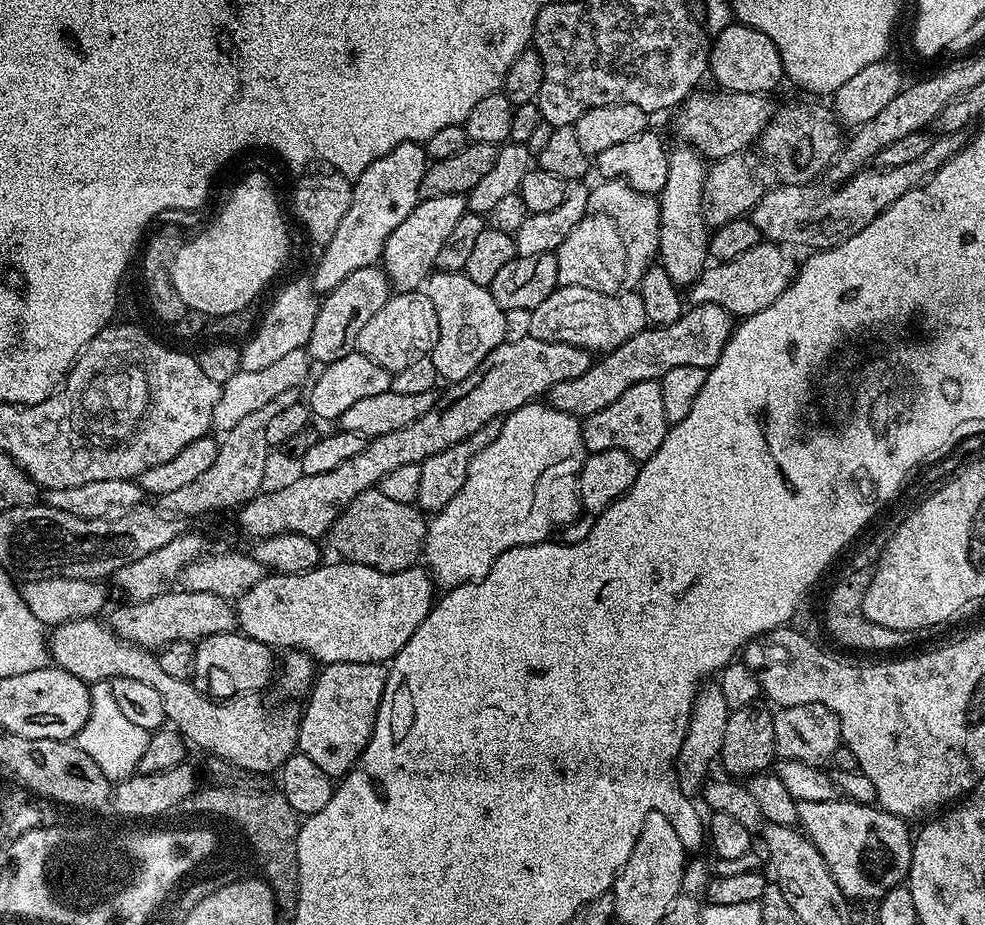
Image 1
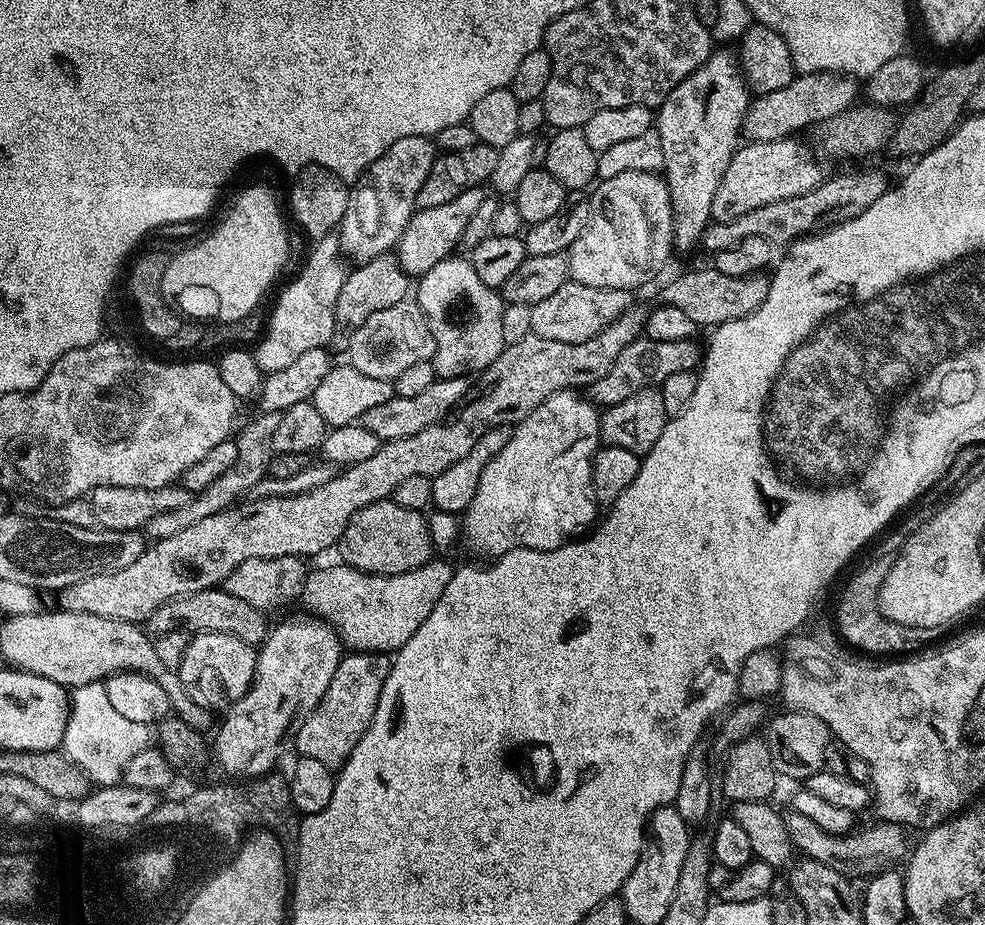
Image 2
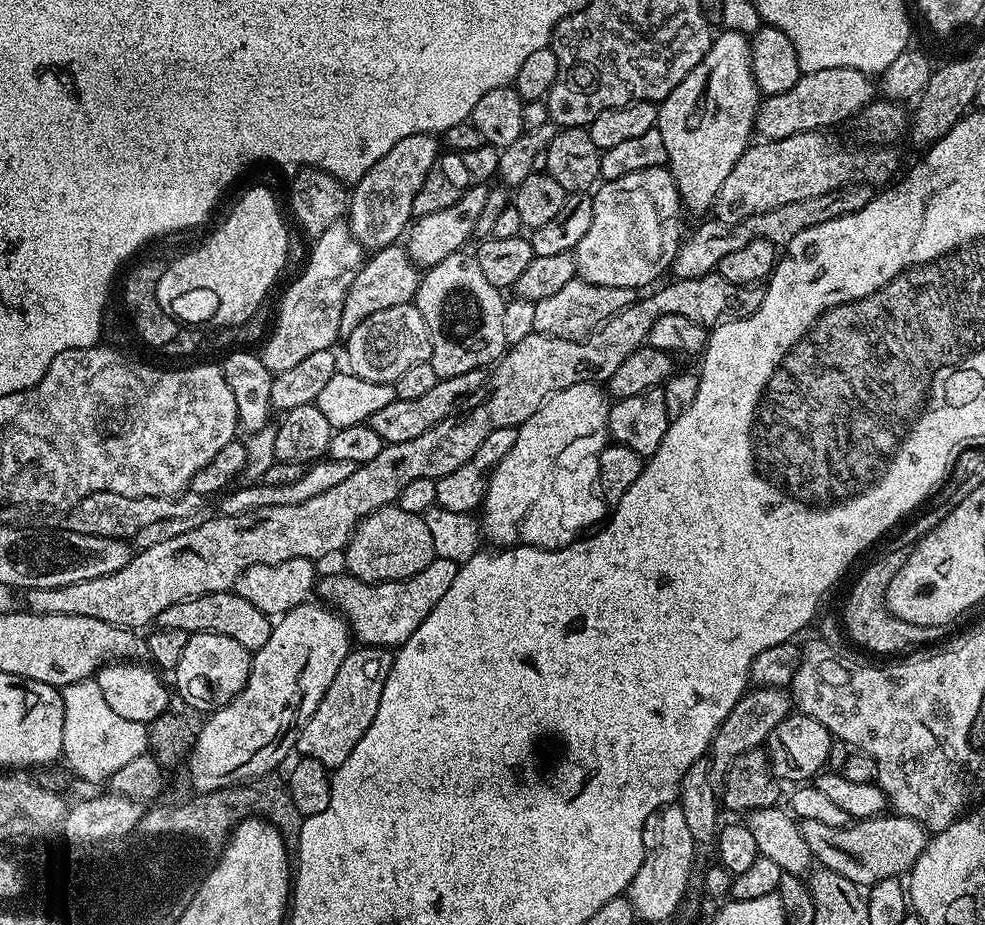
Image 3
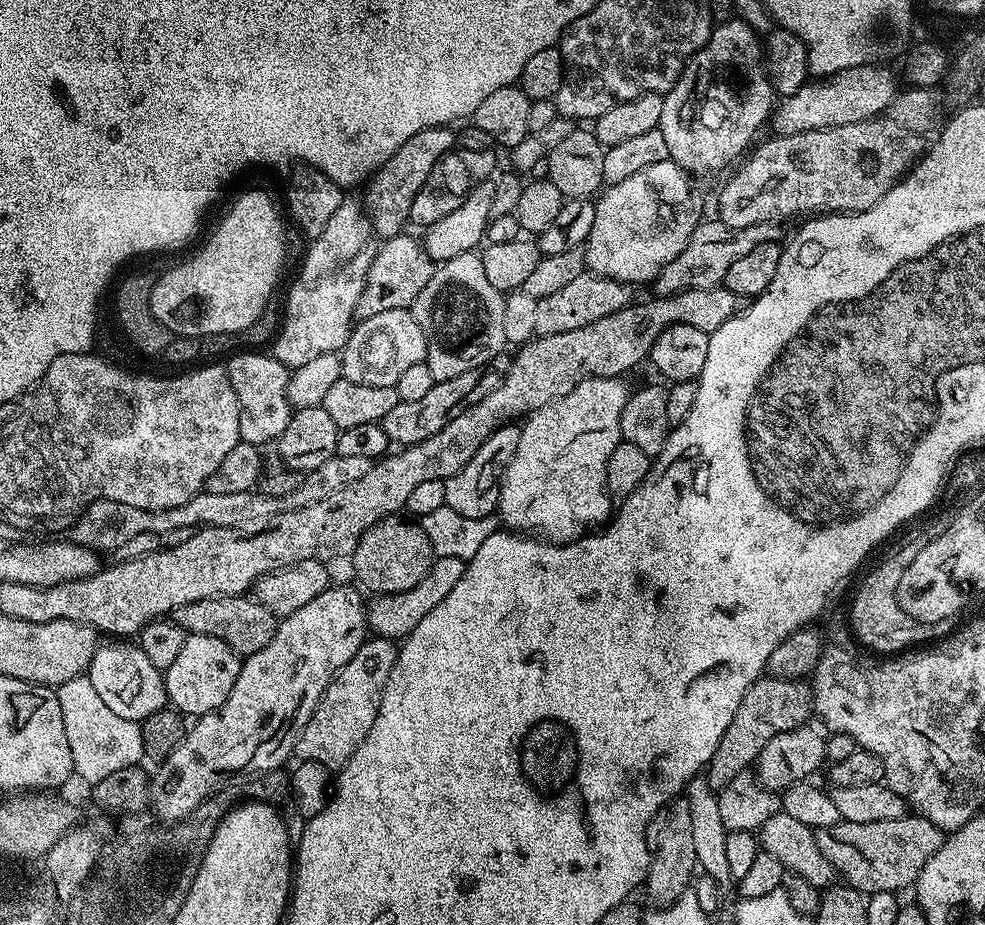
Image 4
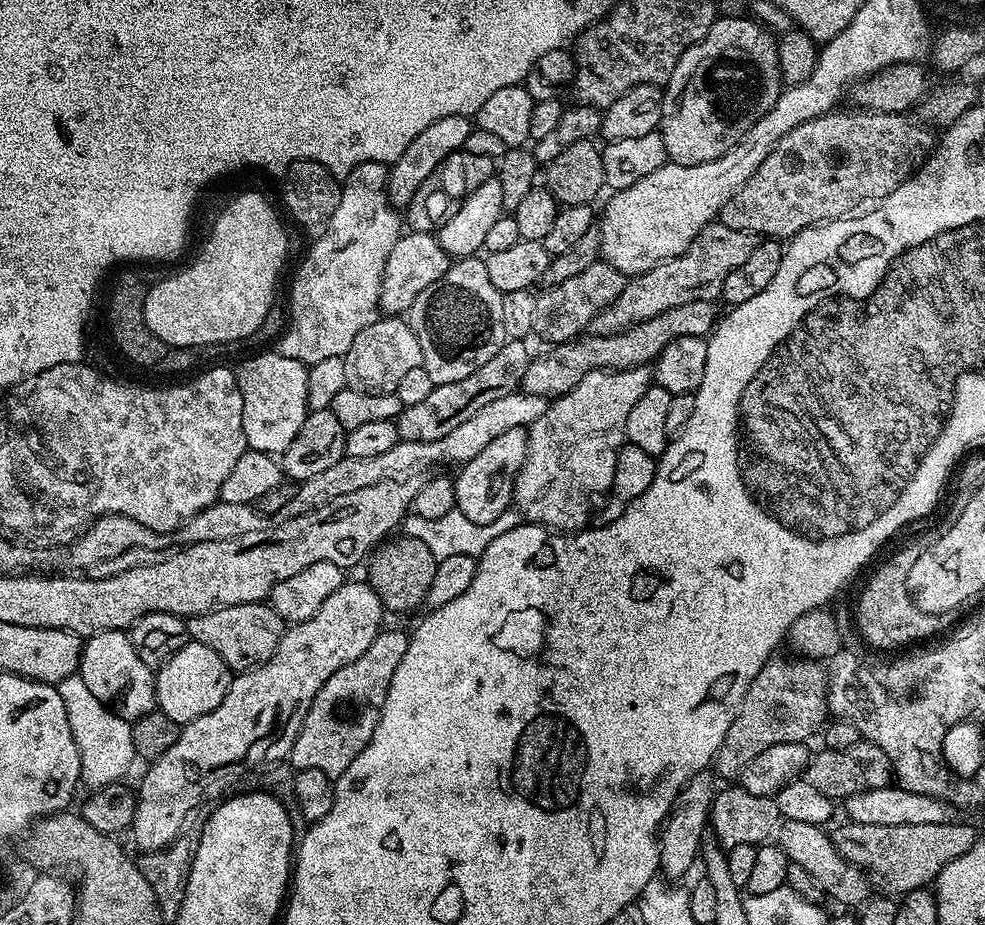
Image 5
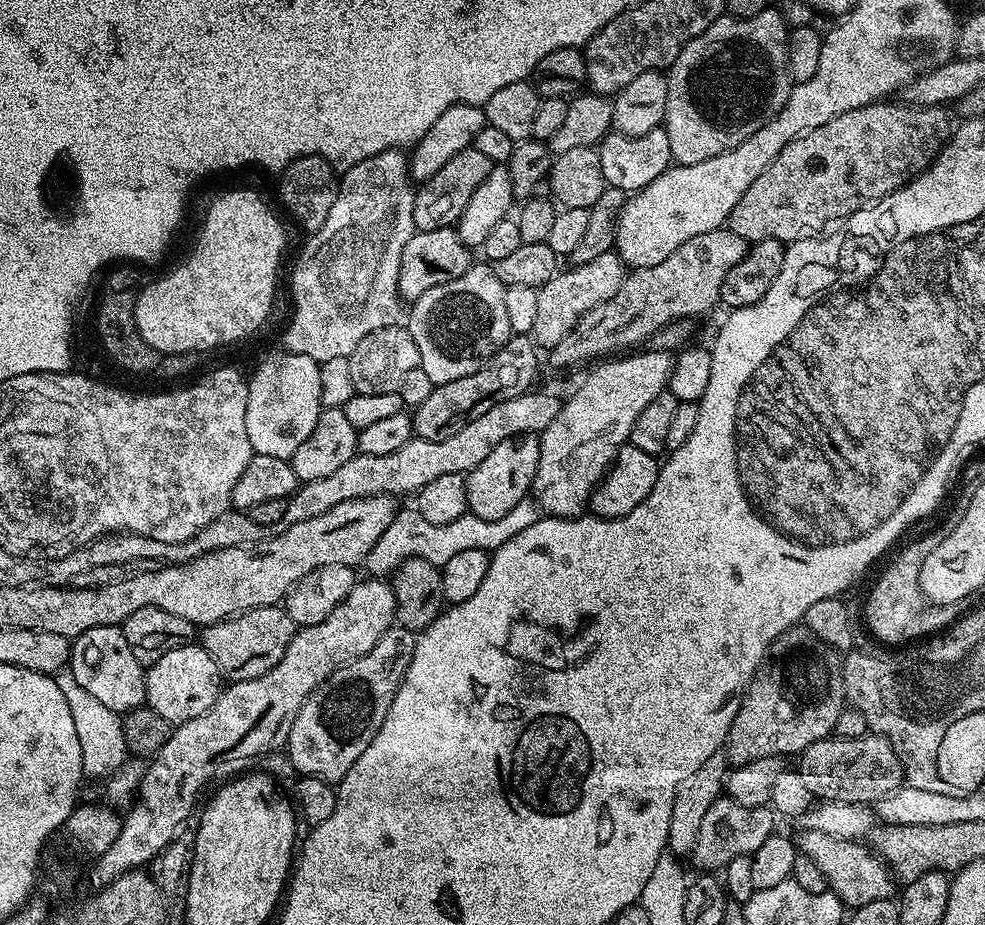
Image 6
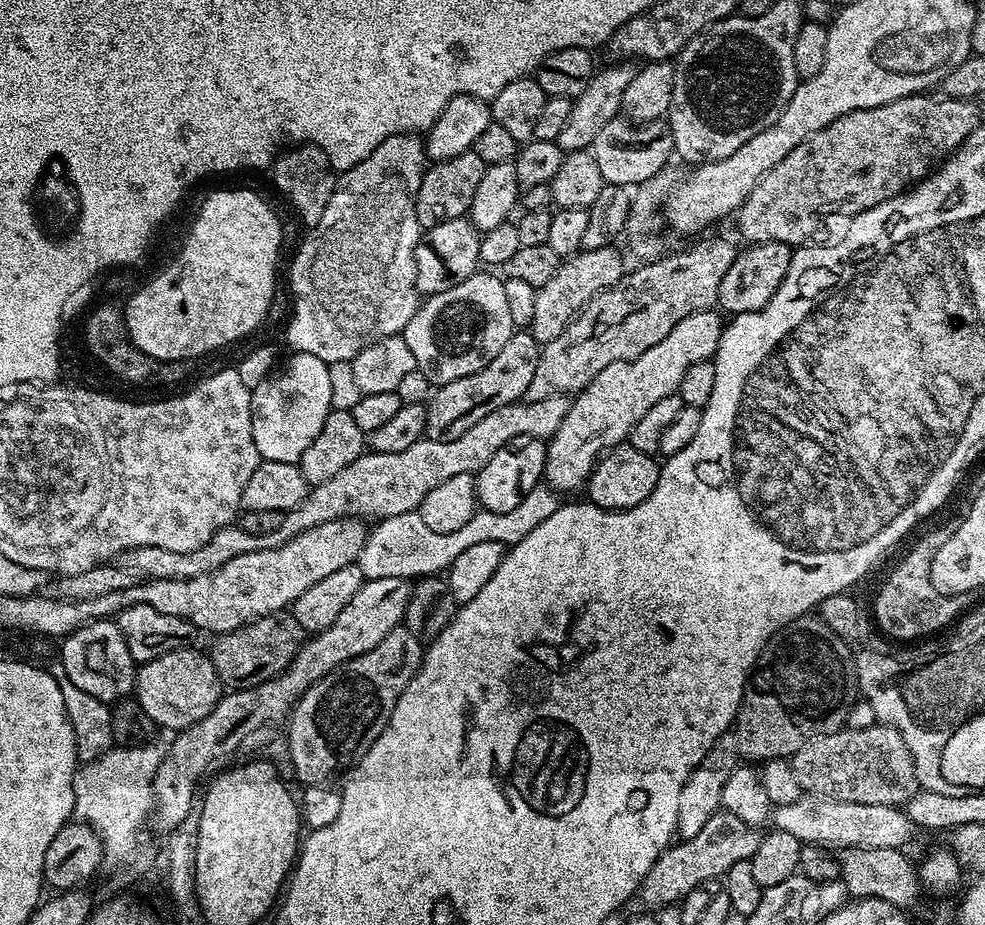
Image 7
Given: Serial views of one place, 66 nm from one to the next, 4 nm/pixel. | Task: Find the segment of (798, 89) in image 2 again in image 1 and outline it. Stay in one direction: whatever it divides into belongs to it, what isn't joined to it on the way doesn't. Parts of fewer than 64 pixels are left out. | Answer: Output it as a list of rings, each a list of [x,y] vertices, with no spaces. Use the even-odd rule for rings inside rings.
[[[697,90],[679,105],[676,116],[676,132],[685,145],[691,146],[709,161],[715,162],[743,153],[757,143],[764,128],[774,115],[774,107],[767,95],[742,94],[716,90],[716,93]]]

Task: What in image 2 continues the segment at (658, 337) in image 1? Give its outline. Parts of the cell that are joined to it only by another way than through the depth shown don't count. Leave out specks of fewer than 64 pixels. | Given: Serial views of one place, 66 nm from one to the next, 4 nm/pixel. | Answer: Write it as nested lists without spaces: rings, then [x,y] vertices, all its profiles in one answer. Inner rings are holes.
[[[641,338],[630,342],[618,358],[614,358],[614,364],[602,378],[598,378],[593,384],[589,384],[586,389],[586,396],[593,405],[601,409],[614,406],[618,402],[626,402],[630,394],[638,394],[638,390],[643,388],[655,388],[670,374],[679,372],[691,372],[699,369],[702,364],[702,348],[695,344],[695,339],[685,340],[649,340]]]

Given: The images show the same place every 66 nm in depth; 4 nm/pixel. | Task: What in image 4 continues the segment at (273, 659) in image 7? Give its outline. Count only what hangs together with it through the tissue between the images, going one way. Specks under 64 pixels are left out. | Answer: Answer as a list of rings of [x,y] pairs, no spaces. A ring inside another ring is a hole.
[[[215,596],[198,602],[190,602],[186,606],[178,606],[170,613],[171,619],[178,626],[182,626],[185,632],[197,636],[206,634],[214,638],[220,638],[227,642],[241,657],[254,654],[262,650],[274,638],[277,617],[273,616],[266,606],[256,603],[255,599],[243,596]]]

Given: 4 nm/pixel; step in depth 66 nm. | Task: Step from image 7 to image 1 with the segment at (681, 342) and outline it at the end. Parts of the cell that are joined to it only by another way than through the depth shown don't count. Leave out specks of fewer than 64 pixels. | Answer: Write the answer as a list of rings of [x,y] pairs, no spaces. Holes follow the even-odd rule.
[[[533,402],[508,413],[503,422],[498,438],[470,462],[462,490],[428,520],[422,560],[441,589],[474,584],[486,578],[494,562],[506,550],[545,543],[551,537],[548,535],[552,532],[552,520],[564,520],[574,515],[576,508],[578,512],[578,477],[586,455],[581,421],[551,408],[547,402]]]

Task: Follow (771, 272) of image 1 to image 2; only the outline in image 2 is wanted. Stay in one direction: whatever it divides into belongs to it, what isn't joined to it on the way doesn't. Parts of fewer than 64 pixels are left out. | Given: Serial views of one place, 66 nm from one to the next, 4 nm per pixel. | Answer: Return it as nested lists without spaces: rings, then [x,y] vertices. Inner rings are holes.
[[[708,266],[698,269],[697,272],[684,272],[677,280],[670,281],[664,288],[663,299],[682,310],[682,314],[686,314],[686,318],[690,318],[693,325],[725,324],[731,320],[746,318],[754,310],[758,310],[758,306],[762,306],[770,280],[767,275],[760,275],[764,274],[732,275]]]

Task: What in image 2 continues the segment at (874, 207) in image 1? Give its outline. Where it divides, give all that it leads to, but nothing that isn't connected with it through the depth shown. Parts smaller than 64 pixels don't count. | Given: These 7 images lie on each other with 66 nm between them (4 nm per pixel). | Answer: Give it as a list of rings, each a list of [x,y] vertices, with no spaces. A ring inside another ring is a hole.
[[[868,168],[865,172],[844,172],[829,180],[827,177],[821,179],[814,190],[804,194],[766,202],[766,206],[758,206],[758,210],[750,210],[750,214],[742,214],[742,218],[734,218],[730,222],[709,223],[702,244],[712,254],[732,248],[746,236],[764,236],[773,245],[788,246],[801,238],[823,233],[858,218],[870,210],[870,206],[874,206],[874,202],[878,202],[878,198],[882,198],[882,194],[889,191],[889,188],[887,178],[876,168]]]

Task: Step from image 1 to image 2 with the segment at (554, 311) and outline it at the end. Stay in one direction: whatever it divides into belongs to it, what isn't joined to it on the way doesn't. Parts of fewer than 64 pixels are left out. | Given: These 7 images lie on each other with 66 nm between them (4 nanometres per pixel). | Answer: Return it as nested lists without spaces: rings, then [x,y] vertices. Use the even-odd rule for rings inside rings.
[[[575,282],[563,284],[550,294],[550,298],[542,298],[542,302],[532,305],[532,335],[550,338],[554,342],[586,342],[624,316],[633,307],[632,298],[632,292],[591,288]]]

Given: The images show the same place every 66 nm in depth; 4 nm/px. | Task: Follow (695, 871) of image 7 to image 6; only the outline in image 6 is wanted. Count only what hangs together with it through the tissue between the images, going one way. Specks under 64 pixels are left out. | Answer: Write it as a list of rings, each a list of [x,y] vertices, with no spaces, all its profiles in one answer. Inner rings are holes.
[[[721,795],[702,818],[702,830],[698,830],[698,842],[690,854],[690,860],[700,870],[722,870],[730,862],[734,862],[734,858],[751,856],[754,850],[758,850],[758,846],[762,846],[762,842],[766,842],[766,838],[773,836],[777,831],[775,819],[777,817],[771,807],[742,806],[732,800],[731,796]]]

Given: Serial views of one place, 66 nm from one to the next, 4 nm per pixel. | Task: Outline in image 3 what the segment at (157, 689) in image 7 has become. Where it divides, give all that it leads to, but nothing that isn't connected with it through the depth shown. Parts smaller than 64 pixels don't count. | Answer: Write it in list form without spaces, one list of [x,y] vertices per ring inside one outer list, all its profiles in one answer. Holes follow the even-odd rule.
[[[194,632],[189,635],[186,650],[182,650],[182,658],[178,658],[174,692],[194,711],[211,714],[229,704],[244,689],[251,669],[252,652],[244,648],[242,642],[234,642],[234,638],[226,634]]]

